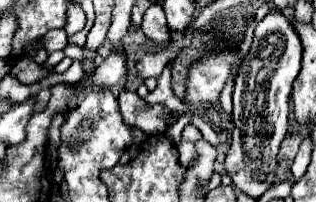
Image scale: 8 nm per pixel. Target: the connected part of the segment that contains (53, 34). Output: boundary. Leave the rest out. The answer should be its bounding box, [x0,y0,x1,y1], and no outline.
[44,28,68,52]

